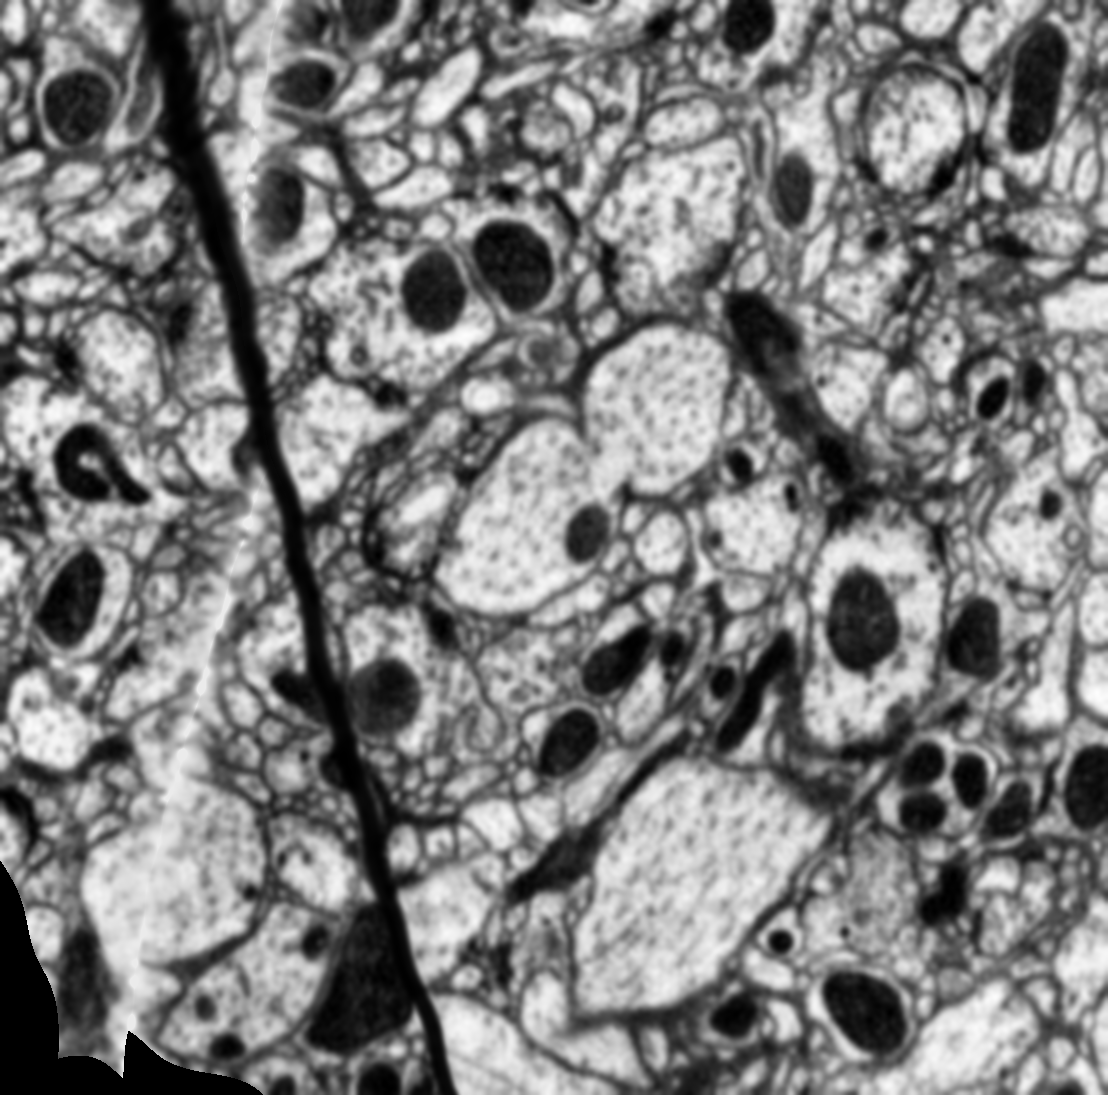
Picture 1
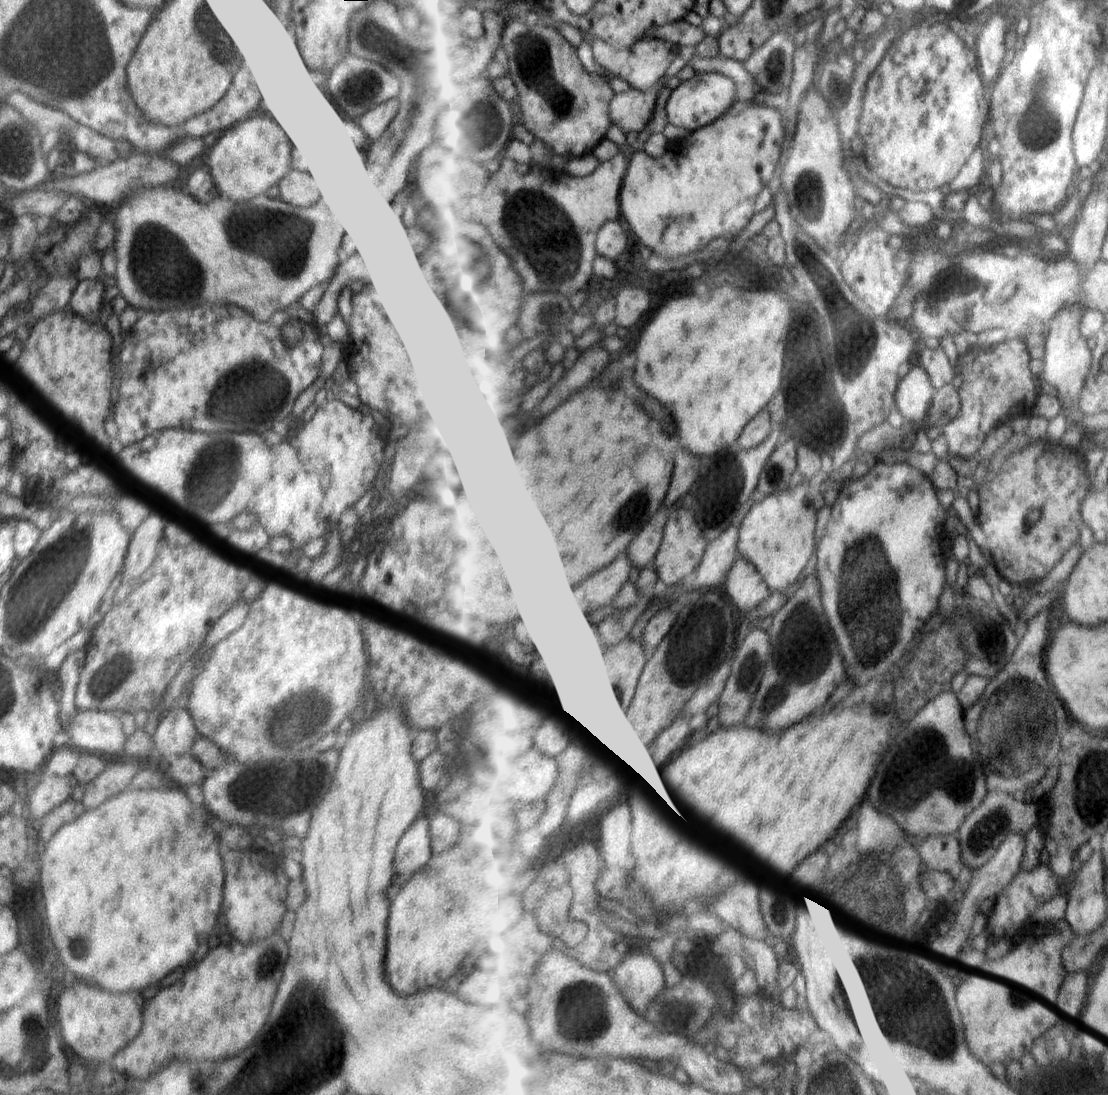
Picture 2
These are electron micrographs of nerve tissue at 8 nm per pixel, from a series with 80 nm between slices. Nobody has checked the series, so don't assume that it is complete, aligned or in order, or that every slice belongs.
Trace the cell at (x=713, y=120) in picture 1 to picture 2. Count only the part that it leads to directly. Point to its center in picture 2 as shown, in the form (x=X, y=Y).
(x=696, y=103)

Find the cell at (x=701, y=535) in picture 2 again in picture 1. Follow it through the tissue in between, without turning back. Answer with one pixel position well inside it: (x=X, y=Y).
(x=660, y=549)

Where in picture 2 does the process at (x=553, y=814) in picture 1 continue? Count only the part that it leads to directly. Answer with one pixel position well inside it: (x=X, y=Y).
(x=530, y=777)

